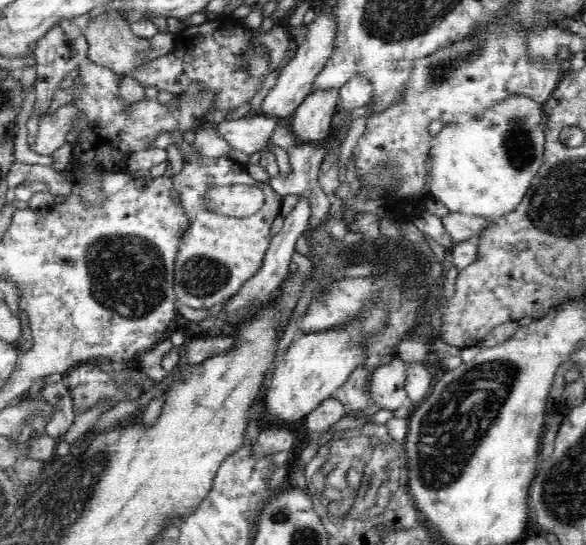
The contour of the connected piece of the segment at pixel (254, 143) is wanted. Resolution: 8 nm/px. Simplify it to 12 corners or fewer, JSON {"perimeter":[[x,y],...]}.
{"perimeter":[[243,117],[217,125],[235,151],[253,155],[271,145],[285,119]]}

